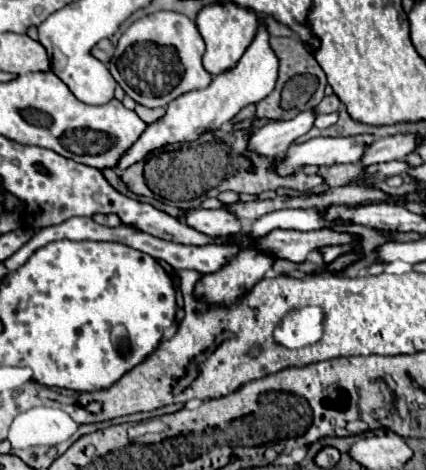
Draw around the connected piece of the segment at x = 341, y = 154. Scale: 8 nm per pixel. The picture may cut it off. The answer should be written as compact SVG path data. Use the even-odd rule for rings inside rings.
M374 135L354 137L316 137L306 143L294 143L284 161L278 163L280 175L290 175L302 165L334 165L334 163L358 163L364 151L372 145Z

